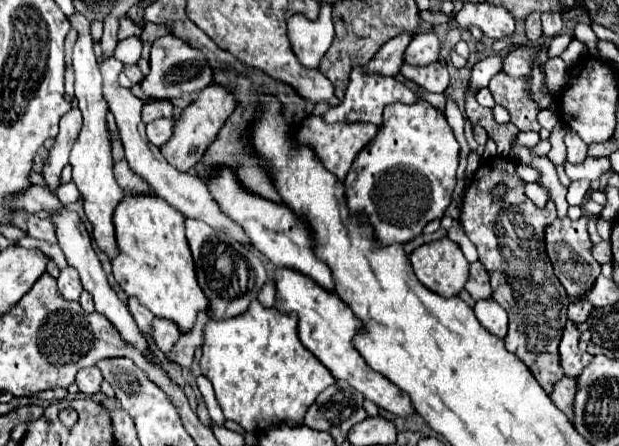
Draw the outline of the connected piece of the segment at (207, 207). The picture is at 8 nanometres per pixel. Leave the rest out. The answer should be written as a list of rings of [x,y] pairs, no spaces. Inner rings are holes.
[[[116,58],[100,62],[100,72],[102,72],[102,78],[104,78],[104,96],[106,96],[108,104],[110,104],[110,112],[116,118],[116,124],[118,124],[118,130],[120,130],[120,138],[122,138],[122,144],[124,144],[124,150],[126,150],[126,160],[132,166],[132,170],[136,170],[136,174],[140,174],[152,186],[152,190],[156,192],[156,196],[164,198],[170,206],[174,206],[176,210],[180,210],[186,218],[202,220],[208,226],[212,226],[214,230],[228,232],[228,236],[232,236],[242,246],[252,244],[250,238],[244,234],[244,230],[240,226],[236,226],[236,222],[230,220],[220,210],[220,206],[212,198],[212,194],[210,194],[208,186],[204,184],[204,180],[200,180],[200,178],[196,178],[196,176],[192,176],[188,172],[178,172],[176,168],[172,168],[164,160],[164,156],[160,154],[160,150],[156,146],[152,146],[148,142],[148,138],[144,138],[144,122],[140,118],[142,102],[130,90],[120,88],[120,84],[118,84],[118,74],[123,71],[123,67],[122,62],[116,60]]]

